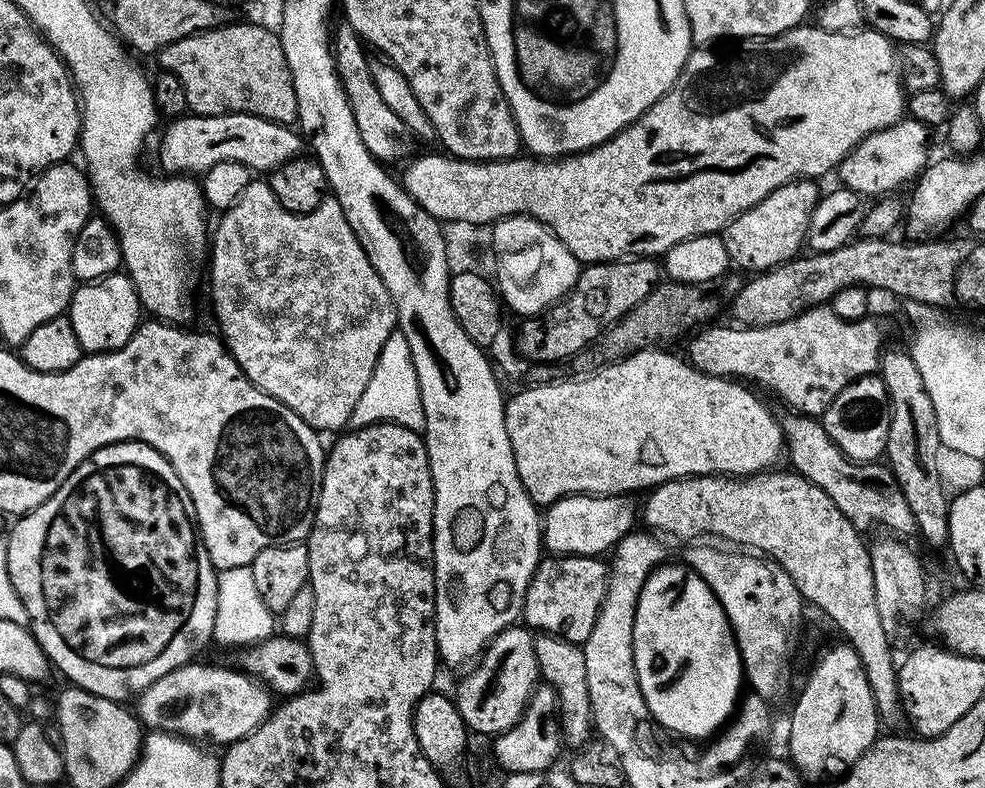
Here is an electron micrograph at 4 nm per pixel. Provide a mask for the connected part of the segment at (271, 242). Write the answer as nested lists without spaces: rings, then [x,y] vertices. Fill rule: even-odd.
[[[253,179],[252,183],[242,190],[242,194],[234,202],[234,206],[223,209],[220,221],[215,221],[214,231],[210,236],[210,252],[212,248],[212,310],[216,314],[218,335],[224,342],[229,354],[238,362],[238,366],[250,378],[258,390],[270,394],[278,402],[282,402],[298,418],[302,418],[311,426],[324,432],[336,432],[349,427],[352,411],[358,406],[358,398],[370,383],[370,374],[374,374],[374,366],[378,362],[378,354],[382,354],[382,346],[386,346],[386,338],[397,331],[396,307],[392,304],[390,294],[378,278],[378,270],[370,262],[366,250],[358,242],[354,230],[350,230],[350,222],[346,222],[346,214],[342,206],[334,198],[325,198],[312,212],[291,212],[274,198],[272,187],[263,179]]]

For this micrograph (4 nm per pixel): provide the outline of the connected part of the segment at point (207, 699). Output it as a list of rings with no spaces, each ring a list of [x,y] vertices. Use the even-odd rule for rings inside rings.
[[[200,663],[178,666],[178,670],[162,674],[158,682],[140,693],[134,711],[141,725],[152,730],[171,732],[173,736],[182,736],[193,742],[219,746],[238,742],[262,726],[264,719],[272,713],[273,693],[243,670],[235,667],[215,668],[212,664]]]

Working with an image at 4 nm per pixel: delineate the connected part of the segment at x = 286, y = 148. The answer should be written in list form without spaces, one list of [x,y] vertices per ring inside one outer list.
[[[245,112],[217,116],[185,114],[175,117],[169,124],[172,125],[160,140],[160,164],[164,167],[161,169],[168,174],[203,174],[210,170],[210,166],[218,166],[218,162],[242,162],[253,173],[268,174],[272,169],[297,159],[303,153],[300,151],[306,148],[295,127]]]

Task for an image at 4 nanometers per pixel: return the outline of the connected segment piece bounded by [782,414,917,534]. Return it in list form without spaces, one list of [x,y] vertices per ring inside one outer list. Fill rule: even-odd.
[[[788,414],[788,417],[783,417],[782,427],[786,456],[787,459],[792,459],[791,467],[810,482],[817,484],[822,490],[826,490],[826,494],[830,494],[834,506],[838,506],[838,510],[842,510],[842,514],[846,514],[846,518],[855,528],[867,530],[867,528],[874,527],[875,524],[881,524],[884,528],[893,528],[896,531],[893,533],[896,534],[917,531],[914,514],[910,514],[910,506],[904,495],[900,493],[900,487],[892,476],[891,468],[880,462],[857,462],[848,459],[842,450],[838,450],[836,443],[826,434],[823,423],[815,416]]]

